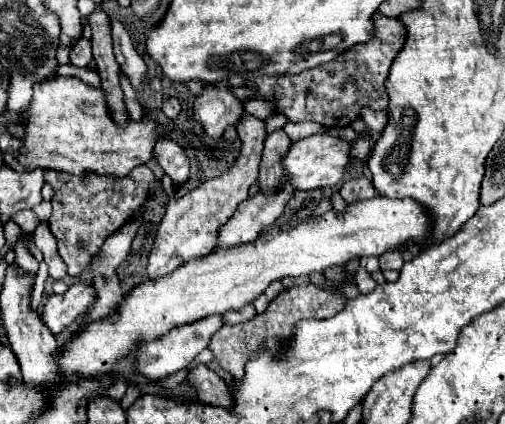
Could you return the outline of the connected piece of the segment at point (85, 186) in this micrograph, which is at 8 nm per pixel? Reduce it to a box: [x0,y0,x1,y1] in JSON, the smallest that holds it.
[44,165,154,277]

